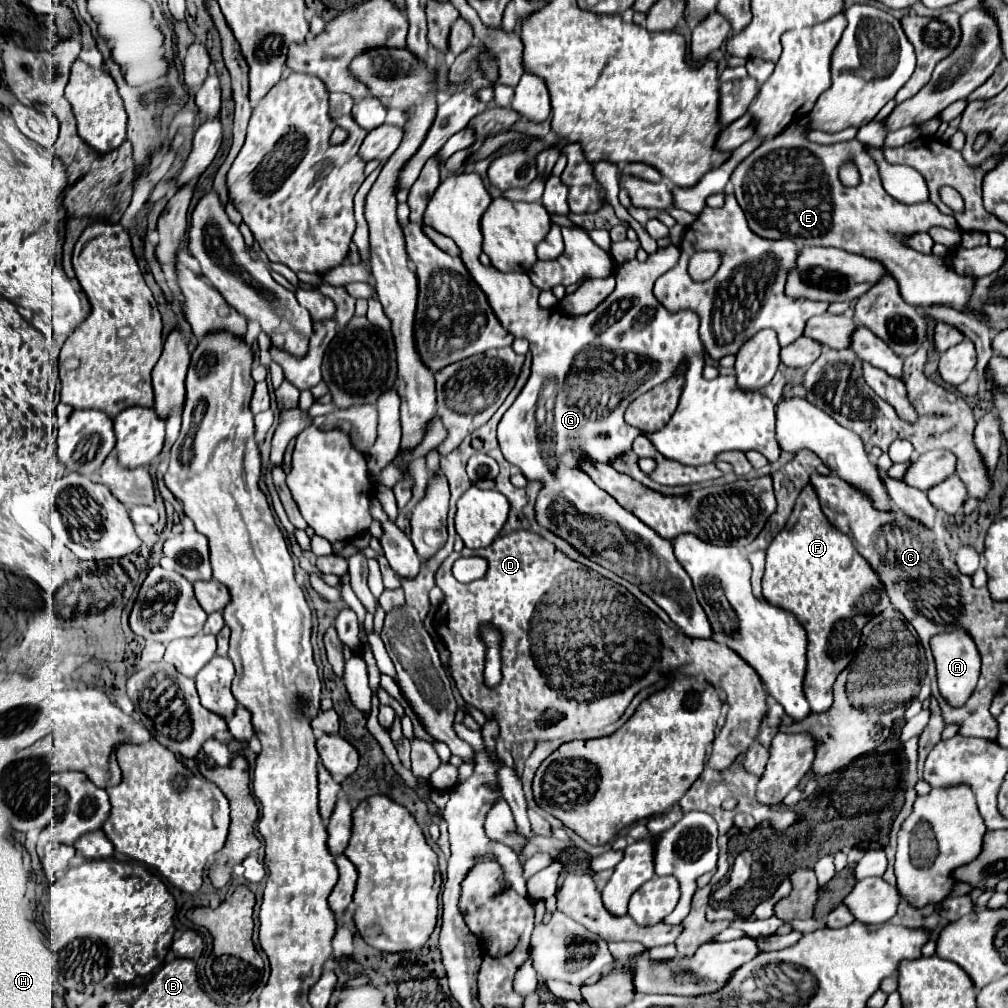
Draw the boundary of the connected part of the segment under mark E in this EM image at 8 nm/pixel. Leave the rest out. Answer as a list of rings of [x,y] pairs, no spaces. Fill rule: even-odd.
[[[857,139],[833,143],[833,145],[819,145],[819,143],[807,141],[803,149],[781,149],[781,151],[769,151],[765,155],[763,155],[763,147],[759,147],[735,167],[731,181],[735,185],[737,203],[743,207],[743,213],[747,217],[751,231],[755,231],[759,237],[789,239],[797,247],[811,247],[811,245],[839,247],[843,251],[851,251],[851,253],[875,259],[875,261],[883,263],[883,267],[895,277],[895,281],[899,283],[901,297],[907,303],[919,305],[919,307],[933,305],[933,303],[953,303],[953,305],[957,305],[957,309],[963,311],[963,307],[971,295],[973,277],[961,277],[961,275],[953,273],[951,269],[947,269],[943,257],[923,255],[913,249],[907,249],[901,243],[903,237],[907,237],[911,233],[927,231],[927,227],[957,229],[957,221],[951,215],[943,215],[930,201],[915,203],[915,205],[905,205],[905,203],[895,201],[883,189],[875,161],[863,151],[863,145]],[[849,157],[853,157],[853,161],[857,163],[859,173],[861,173],[861,183],[857,187],[845,187],[837,177],[839,165],[843,161],[847,161]]]

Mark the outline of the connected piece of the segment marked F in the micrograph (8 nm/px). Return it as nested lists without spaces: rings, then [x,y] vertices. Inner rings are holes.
[[[807,485],[795,503],[795,509],[787,521],[787,525],[779,531],[779,535],[773,539],[773,543],[767,547],[767,563],[765,563],[765,575],[763,575],[763,595],[773,607],[781,607],[797,617],[797,621],[807,631],[807,673],[803,683],[803,693],[809,701],[809,707],[813,713],[823,713],[833,703],[833,683],[837,675],[851,663],[857,647],[863,625],[877,613],[881,613],[885,607],[889,607],[889,599],[883,591],[883,585],[879,585],[879,579],[875,571],[871,571],[869,563],[859,557],[855,547],[851,545],[851,539],[839,531],[835,531],[831,525],[827,525],[827,519],[819,507],[819,501],[815,499],[815,491],[811,485]]]

